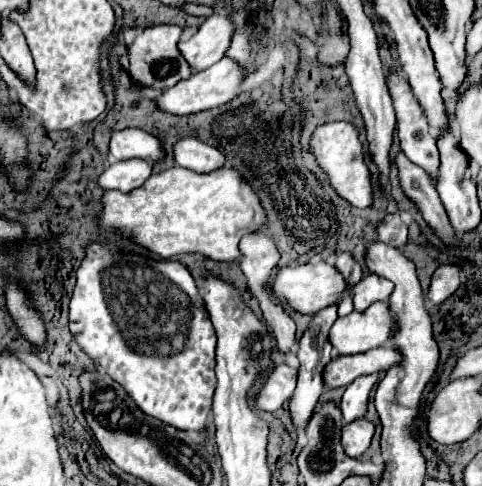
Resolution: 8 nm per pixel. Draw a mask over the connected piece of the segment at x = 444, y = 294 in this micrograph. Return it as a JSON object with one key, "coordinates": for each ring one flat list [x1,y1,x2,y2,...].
{"coordinates":[[442,264,436,268,428,292,428,300,432,304,442,304,448,296,452,296,460,288,460,264]]}

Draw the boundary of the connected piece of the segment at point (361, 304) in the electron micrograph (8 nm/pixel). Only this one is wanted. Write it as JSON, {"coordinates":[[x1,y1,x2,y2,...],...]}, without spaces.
{"coordinates":[[366,274,354,286,354,310,364,312,370,304,374,304,378,300,388,300,392,290,394,290,392,282,380,278,376,274]]}

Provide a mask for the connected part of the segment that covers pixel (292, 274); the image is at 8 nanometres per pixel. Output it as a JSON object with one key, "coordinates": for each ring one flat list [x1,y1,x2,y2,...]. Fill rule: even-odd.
{"coordinates":[[318,262,318,264,296,264,296,266,286,266,278,272,272,284,274,294,280,300,288,300,288,304,302,312,302,314,316,314,318,310,324,310,328,306,340,304,348,294,352,294,352,288,348,280,340,274,340,270,328,262]]}

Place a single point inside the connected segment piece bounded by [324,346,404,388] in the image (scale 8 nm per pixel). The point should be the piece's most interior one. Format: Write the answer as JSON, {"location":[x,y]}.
{"location":[341,371]}

